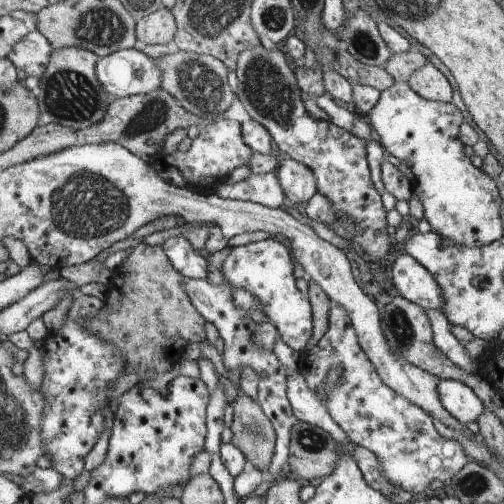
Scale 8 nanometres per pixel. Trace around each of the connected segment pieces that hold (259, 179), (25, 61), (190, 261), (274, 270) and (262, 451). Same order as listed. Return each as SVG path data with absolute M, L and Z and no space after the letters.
M252 173L248 179L232 186L224 183L216 195L226 199L251 201L269 208L281 208L285 197L273 173Z
M37 30L22 38L13 48L8 59L18 69L24 69L27 76L41 78L47 70L52 54L48 40Z
M182 234L174 236L174 238L168 238L162 244L162 248L173 268L182 277L192 279L208 277L207 256L203 251L194 250L194 246Z
M270 238L231 248L221 270L230 285L236 289L244 288L258 297L264 314L278 328L284 343L292 350L301 353L306 350L313 336L313 313L309 298L297 288L297 280L293 276L294 269L286 242Z
M241 392L231 404L234 409L231 444L247 456L256 469L265 472L275 453L276 434L260 406Z

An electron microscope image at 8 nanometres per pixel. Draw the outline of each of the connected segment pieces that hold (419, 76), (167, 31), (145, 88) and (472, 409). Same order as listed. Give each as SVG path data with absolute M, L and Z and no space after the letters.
M429 61L423 68L416 70L408 84L413 92L430 101L450 103L454 96L454 88L446 76Z
M168 8L154 11L135 24L137 40L146 45L168 45L178 33L174 14Z
M134 47L99 58L96 73L98 81L112 100L150 93L161 87L157 60Z
M440 379L437 394L441 406L464 425L477 421L486 411L478 396L468 386L453 379Z

